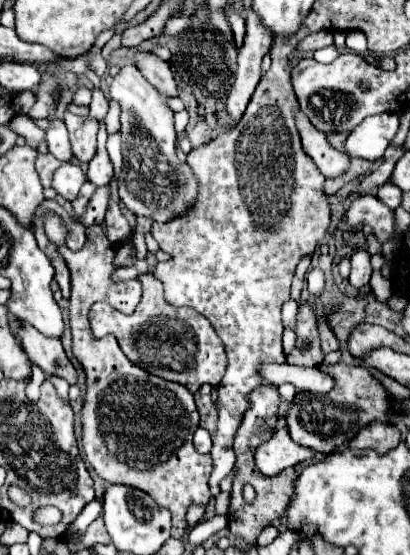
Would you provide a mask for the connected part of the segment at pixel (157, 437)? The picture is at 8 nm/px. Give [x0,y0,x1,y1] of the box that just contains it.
[62,226,212,536]

